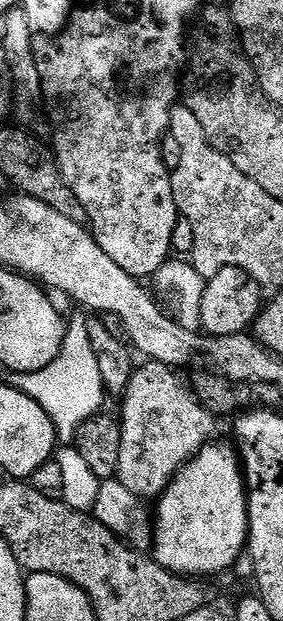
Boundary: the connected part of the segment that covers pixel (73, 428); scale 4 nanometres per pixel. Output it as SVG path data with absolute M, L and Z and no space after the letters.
M71 326L67 330L62 351L56 361L52 361L52 365L34 371L31 375L18 375L16 383L25 395L32 397L32 401L40 405L40 409L44 409L44 413L48 413L63 444L73 444L84 421L99 414L103 410L102 402L108 399L108 392L100 377L100 365L92 349L92 341L81 326Z

